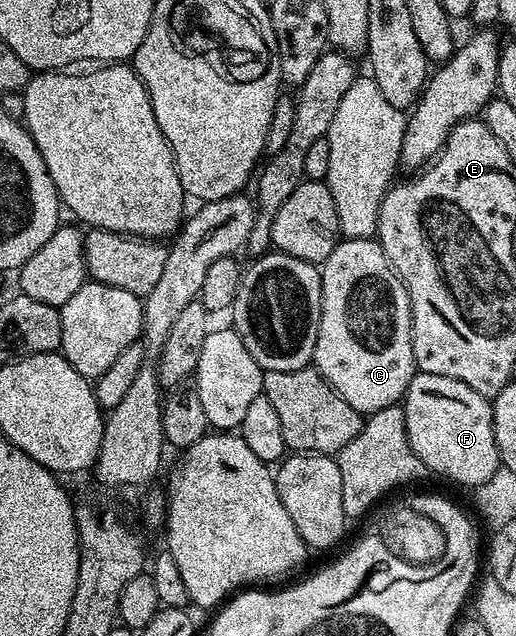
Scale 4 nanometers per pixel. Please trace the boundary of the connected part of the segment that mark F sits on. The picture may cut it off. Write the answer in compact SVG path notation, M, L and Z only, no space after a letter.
M419 372L412 377L408 391L402 399L404 415L406 416L406 436L410 448L422 460L429 471L441 474L452 482L468 488L478 487L494 476L500 465L498 444L494 440L494 420L492 419L492 404L483 398L470 384L462 384L462 380L454 380L450 376L434 376Z

